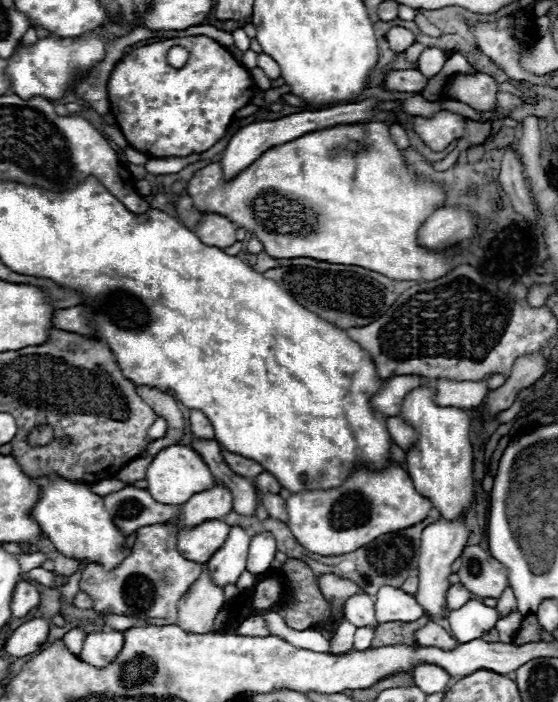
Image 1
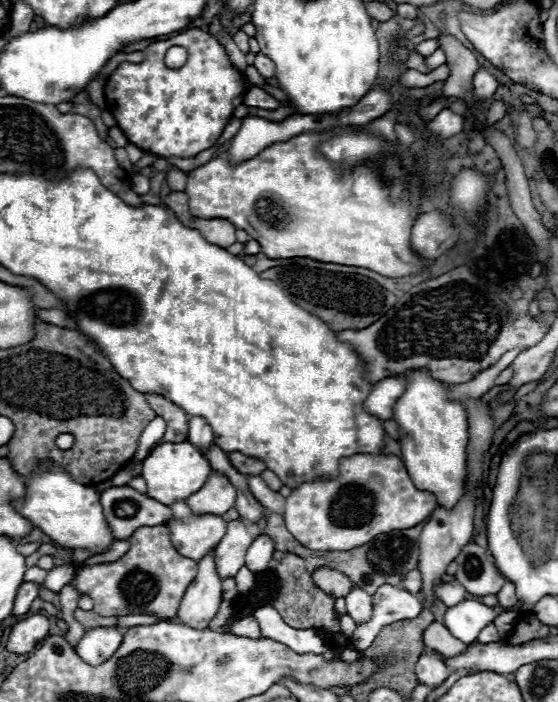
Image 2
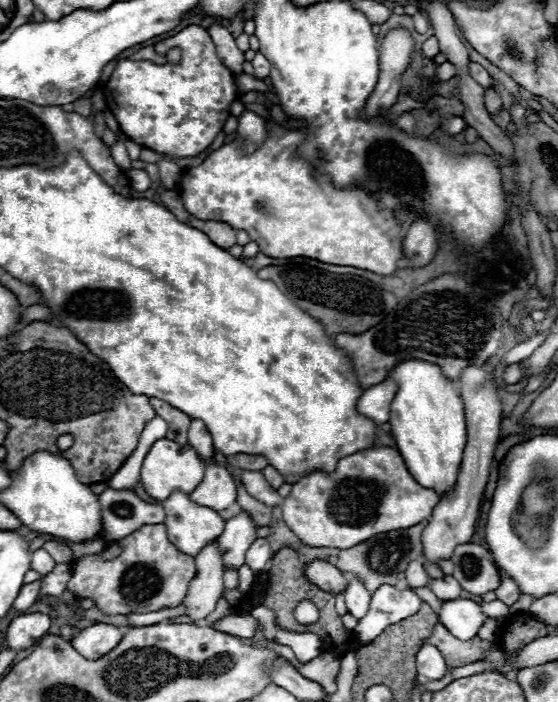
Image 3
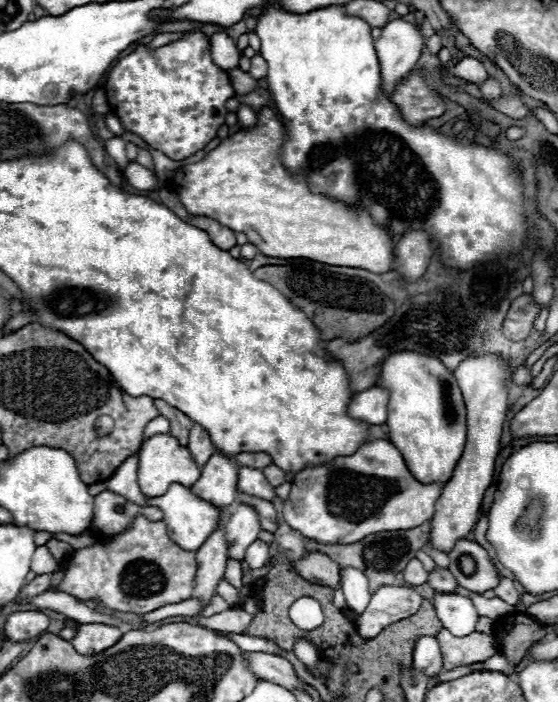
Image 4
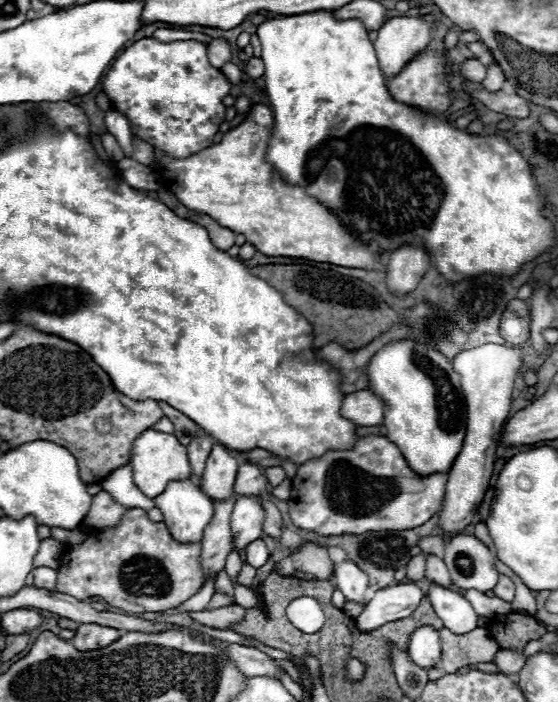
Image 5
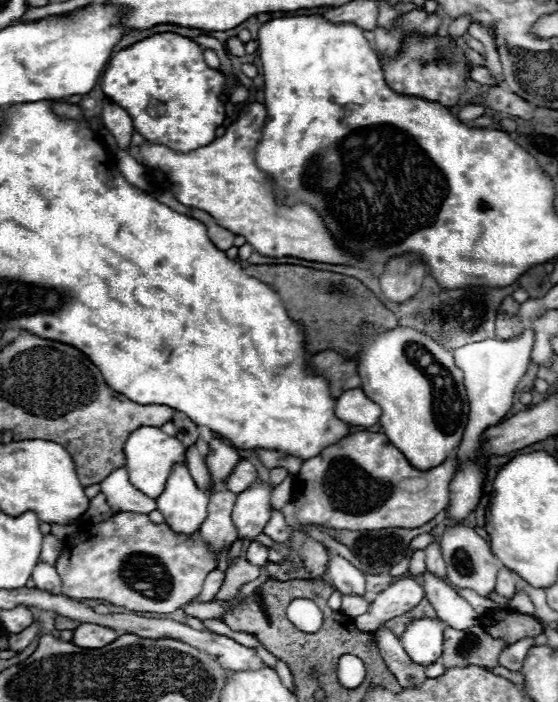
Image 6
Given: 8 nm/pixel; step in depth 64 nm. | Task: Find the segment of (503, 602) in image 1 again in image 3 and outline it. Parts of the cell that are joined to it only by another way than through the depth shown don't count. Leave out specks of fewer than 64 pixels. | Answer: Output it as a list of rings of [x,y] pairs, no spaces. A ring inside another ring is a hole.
[[[508,576],[502,578],[498,590],[494,590],[494,592],[496,592],[496,598],[502,600],[504,604],[508,604],[508,606],[512,606],[512,604],[518,600],[518,596],[520,596],[518,584],[516,584],[512,578],[508,578]]]

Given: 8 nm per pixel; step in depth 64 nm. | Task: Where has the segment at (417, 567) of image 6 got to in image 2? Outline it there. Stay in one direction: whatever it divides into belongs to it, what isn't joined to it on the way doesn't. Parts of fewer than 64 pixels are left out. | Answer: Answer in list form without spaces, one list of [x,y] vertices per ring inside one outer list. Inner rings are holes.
[[[414,568],[414,570],[410,570],[410,572],[406,574],[406,578],[404,578],[404,588],[410,590],[412,594],[420,592],[420,588],[422,588],[422,574],[420,574],[418,568]]]

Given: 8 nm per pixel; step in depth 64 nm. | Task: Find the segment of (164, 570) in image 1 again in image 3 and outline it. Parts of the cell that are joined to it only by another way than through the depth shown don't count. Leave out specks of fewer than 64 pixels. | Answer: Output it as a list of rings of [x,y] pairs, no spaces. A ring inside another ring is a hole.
[[[144,524],[126,538],[120,538],[118,544],[122,552],[112,560],[102,560],[100,554],[74,560],[66,590],[76,598],[94,600],[104,614],[156,612],[178,606],[186,598],[188,584],[196,576],[194,558],[180,552],[168,540],[164,524]]]

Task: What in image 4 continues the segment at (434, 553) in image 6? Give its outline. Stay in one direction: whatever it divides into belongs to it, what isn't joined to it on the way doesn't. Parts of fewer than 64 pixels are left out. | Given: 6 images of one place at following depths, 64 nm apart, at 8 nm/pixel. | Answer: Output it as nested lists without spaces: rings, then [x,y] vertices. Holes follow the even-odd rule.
[[[436,566],[436,568],[428,574],[428,584],[430,584],[436,592],[454,592],[454,590],[456,590],[454,576],[452,576],[448,570],[440,568],[440,566]]]

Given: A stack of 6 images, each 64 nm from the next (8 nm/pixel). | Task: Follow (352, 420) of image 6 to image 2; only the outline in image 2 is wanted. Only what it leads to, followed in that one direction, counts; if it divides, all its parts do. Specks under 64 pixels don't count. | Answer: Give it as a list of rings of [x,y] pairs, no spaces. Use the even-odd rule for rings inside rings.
[[[400,376],[386,378],[386,382],[376,382],[368,398],[364,400],[364,410],[380,420],[392,418],[392,406],[402,396],[406,380]]]

